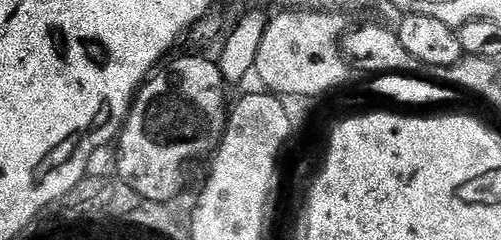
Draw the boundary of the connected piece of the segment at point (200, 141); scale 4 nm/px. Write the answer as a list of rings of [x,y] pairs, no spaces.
[[[176,56],[164,65],[165,72],[158,71],[137,89],[115,141],[116,179],[135,190],[142,201],[164,206],[176,198],[181,171],[189,160],[208,157],[220,145],[227,119],[227,85],[218,61],[205,56]]]

